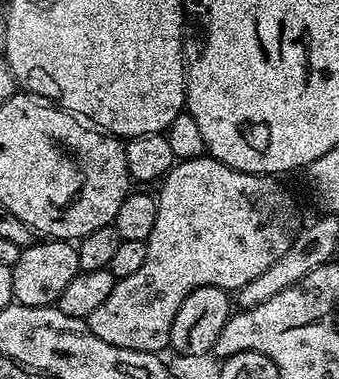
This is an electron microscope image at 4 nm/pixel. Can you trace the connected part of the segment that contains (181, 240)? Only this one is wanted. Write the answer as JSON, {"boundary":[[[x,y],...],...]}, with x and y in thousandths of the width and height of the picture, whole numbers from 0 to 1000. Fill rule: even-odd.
{"boundary":[[[614,406],[572,422],[537,422],[513,430],[510,446],[472,478],[475,507],[460,509],[463,562],[457,565],[457,596],[445,607],[440,631],[428,636],[434,681],[401,723],[386,723],[378,734],[342,741],[327,776],[316,776],[316,797],[304,797],[304,807],[292,807],[292,818],[280,818],[263,831],[263,865],[277,887],[304,894],[307,902],[322,902],[327,913],[369,916],[375,923],[454,929],[460,934],[484,931],[499,918],[504,860],[516,850],[516,828],[528,828],[528,807],[540,797],[540,786],[552,786],[552,776],[563,776],[563,765],[575,765],[587,755],[634,755],[637,760],[664,763],[678,776],[696,773],[702,760],[729,755],[729,744],[743,744],[761,723],[776,723],[776,712],[794,710],[817,683],[835,681],[835,670],[847,670],[850,654],[858,652],[858,639],[870,639],[879,612],[888,609],[894,578],[888,580],[885,565],[876,562],[876,538],[864,530],[861,512],[817,475],[826,472],[794,459],[708,454],[690,443],[676,443],[658,427],[628,420]]]}

